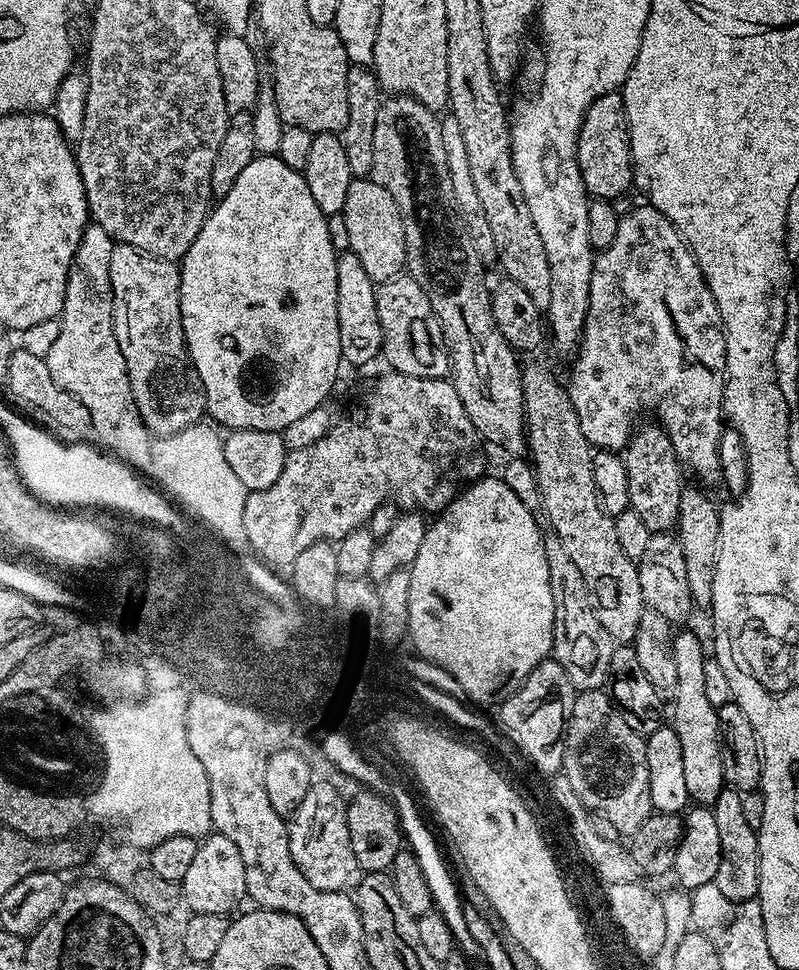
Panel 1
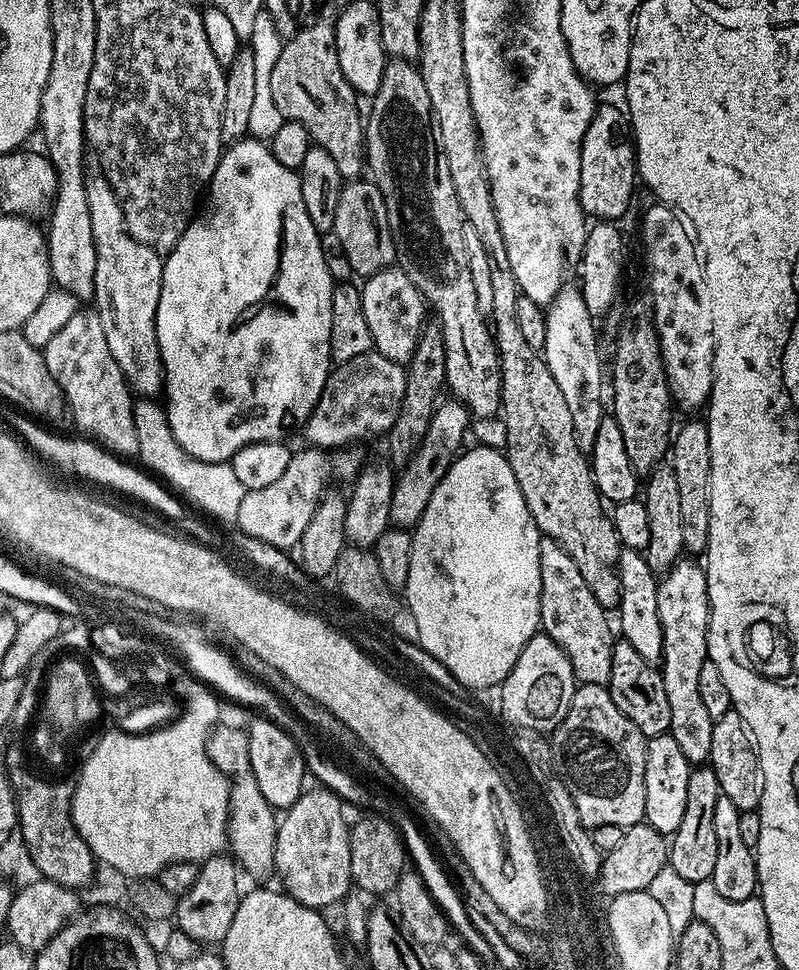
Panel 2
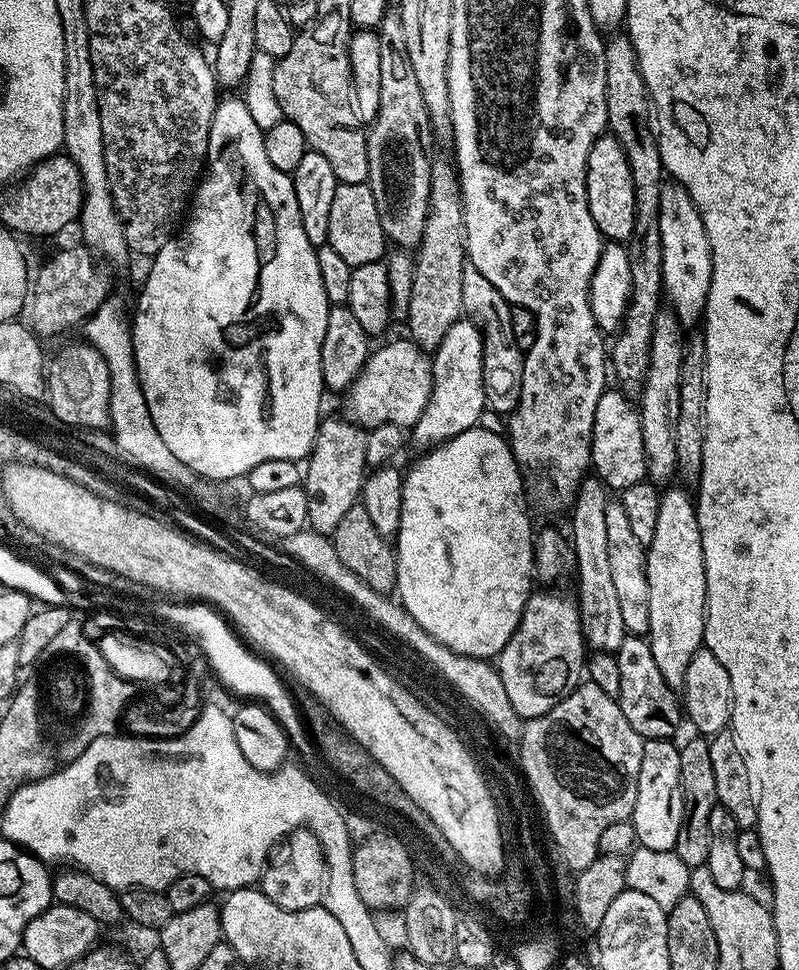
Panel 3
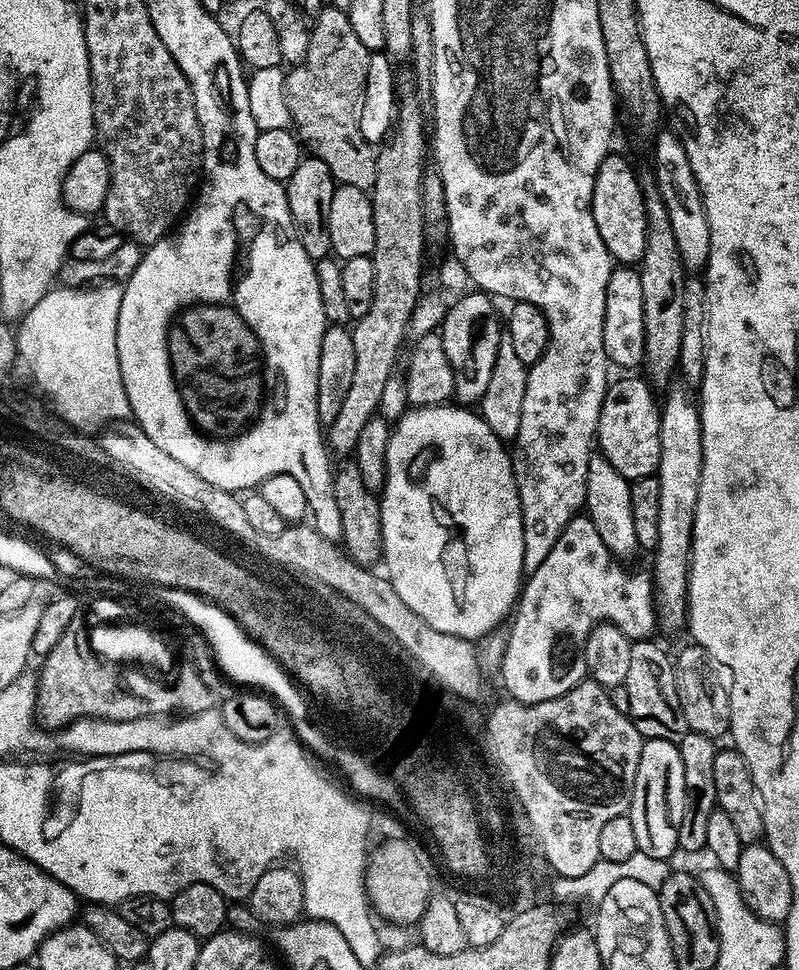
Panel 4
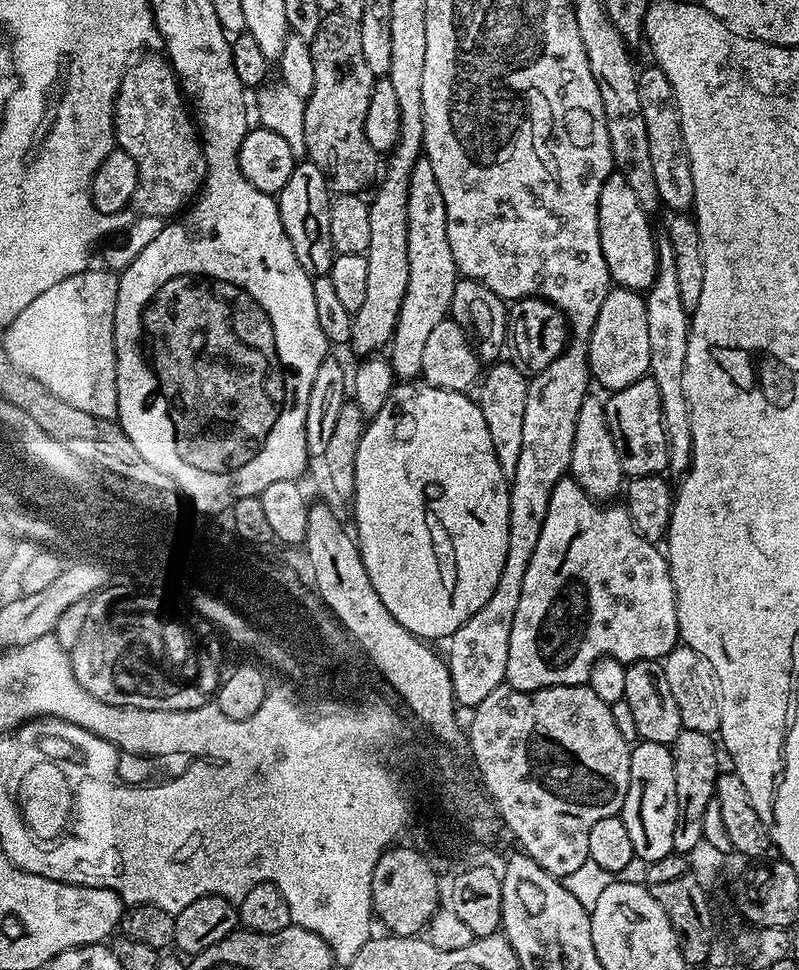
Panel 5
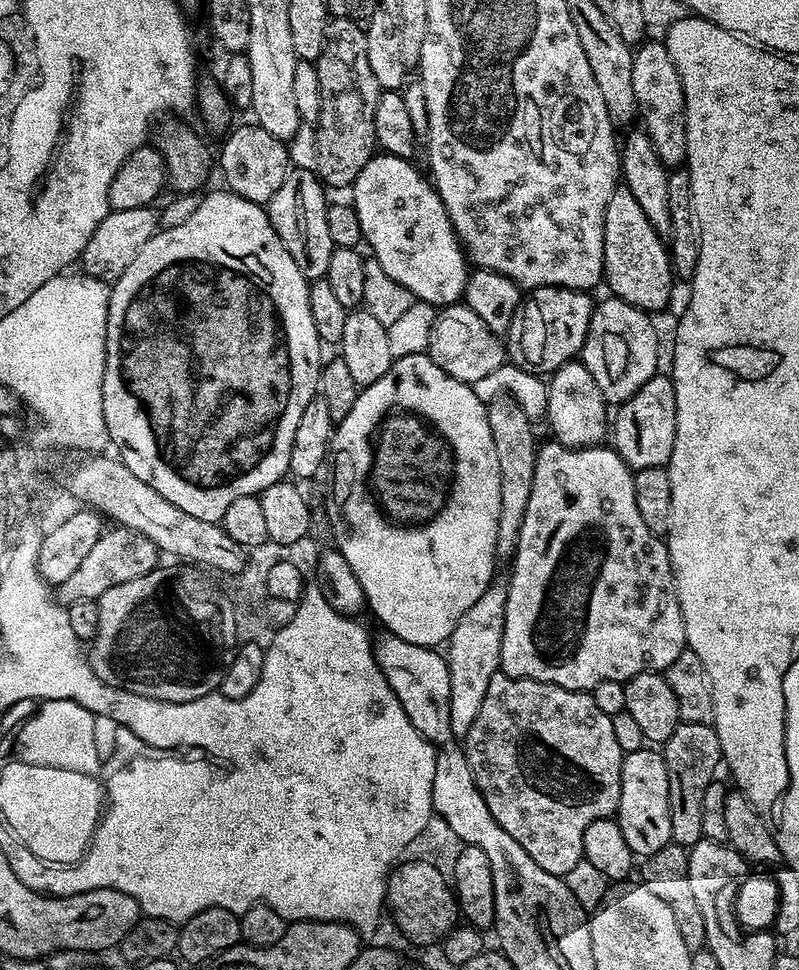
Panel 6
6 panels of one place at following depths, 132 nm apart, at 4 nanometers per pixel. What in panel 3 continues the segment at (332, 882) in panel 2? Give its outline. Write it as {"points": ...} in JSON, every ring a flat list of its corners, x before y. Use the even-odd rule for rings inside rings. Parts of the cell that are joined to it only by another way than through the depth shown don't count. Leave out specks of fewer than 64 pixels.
{"points":[[295,828,289,832,271,852,258,881,260,891,282,906,282,910,306,910,315,908,324,899,324,890,328,887,328,865,324,862,324,851,320,839,307,828]]}

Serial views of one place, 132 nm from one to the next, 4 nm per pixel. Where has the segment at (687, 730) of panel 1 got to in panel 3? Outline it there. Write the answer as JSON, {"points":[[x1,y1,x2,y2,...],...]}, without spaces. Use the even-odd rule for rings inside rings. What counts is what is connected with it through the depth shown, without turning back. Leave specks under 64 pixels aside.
{"points":[[669,487,661,495,654,542,646,546,646,582,650,582,650,626,646,639,658,670,662,670,662,678,666,678,673,690,680,690,684,687,690,660,704,642,704,614,708,603,702,534,694,496,687,487,676,487]]}

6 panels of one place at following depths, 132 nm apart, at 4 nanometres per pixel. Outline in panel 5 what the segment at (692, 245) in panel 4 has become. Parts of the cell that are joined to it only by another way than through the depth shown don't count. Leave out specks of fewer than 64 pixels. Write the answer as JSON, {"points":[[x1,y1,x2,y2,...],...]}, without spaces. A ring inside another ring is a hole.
{"points":[[655,66,641,67,636,81,638,98,642,101,642,118,646,118,646,135,650,142,650,159,654,165,654,182,658,182,660,203,665,209,673,208,673,213,687,213,694,202,694,174,690,174,690,158,682,138,682,122,678,102,674,98,674,86,670,86,670,78,666,78,666,74]]}

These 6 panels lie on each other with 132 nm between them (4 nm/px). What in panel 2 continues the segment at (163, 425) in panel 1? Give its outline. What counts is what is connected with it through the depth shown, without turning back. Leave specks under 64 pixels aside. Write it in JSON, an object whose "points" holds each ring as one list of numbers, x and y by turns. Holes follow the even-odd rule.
{"points":[[92,158,84,169,84,185,86,186,86,203,90,205,90,227,94,232,94,308,102,318,102,331,106,333,106,346,110,346,110,354,114,354,114,362,124,372,124,379,129,388,140,398,156,398,164,391,164,363,158,350,158,334,156,333,156,311,158,298,162,294,162,270,164,261,161,253,150,246,138,242,130,233,124,221,122,206,100,169,100,161]]}

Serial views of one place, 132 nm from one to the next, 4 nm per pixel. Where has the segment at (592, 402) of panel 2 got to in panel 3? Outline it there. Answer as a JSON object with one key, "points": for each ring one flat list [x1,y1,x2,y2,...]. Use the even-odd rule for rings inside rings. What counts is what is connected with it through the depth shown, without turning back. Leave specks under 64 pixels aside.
{"points":[[589,474,578,486,576,500,570,509,572,532,570,539,576,555,576,592,574,599,580,610,580,629,584,631,584,643,597,652,614,654,622,646,624,623,618,593,610,575,610,561,606,554,606,506,610,502,610,490,595,474]]}

